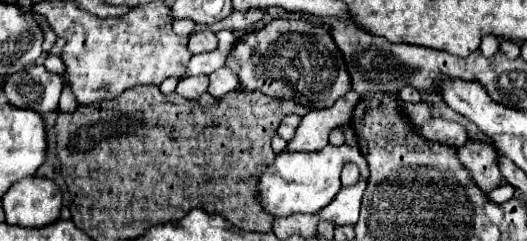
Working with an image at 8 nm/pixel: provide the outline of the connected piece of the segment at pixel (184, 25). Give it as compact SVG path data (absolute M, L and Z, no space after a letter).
M174 20L172 28L174 28L174 32L176 32L176 34L190 36L190 34L194 32L194 28L196 28L196 22L194 22L194 20Z

